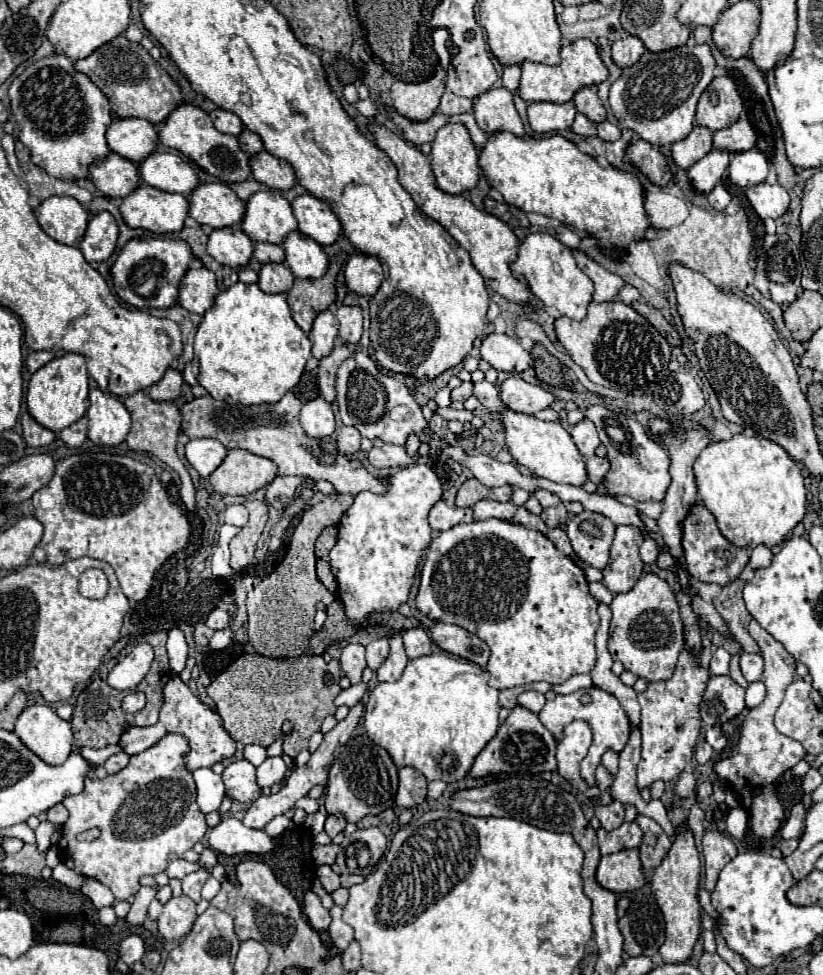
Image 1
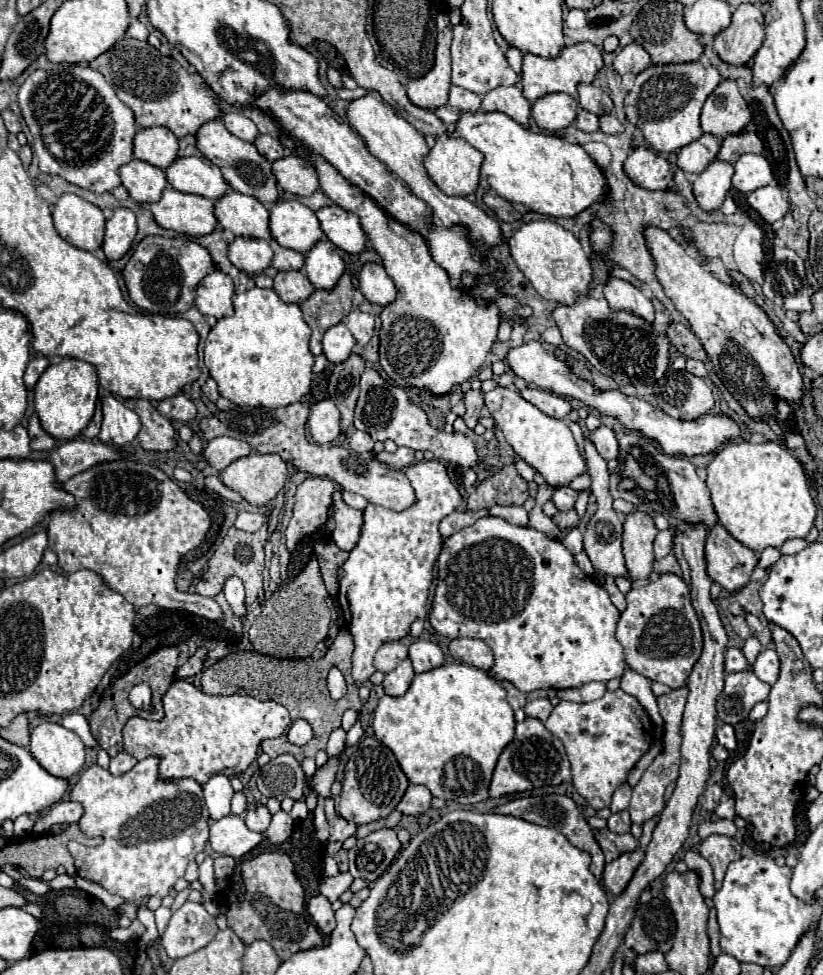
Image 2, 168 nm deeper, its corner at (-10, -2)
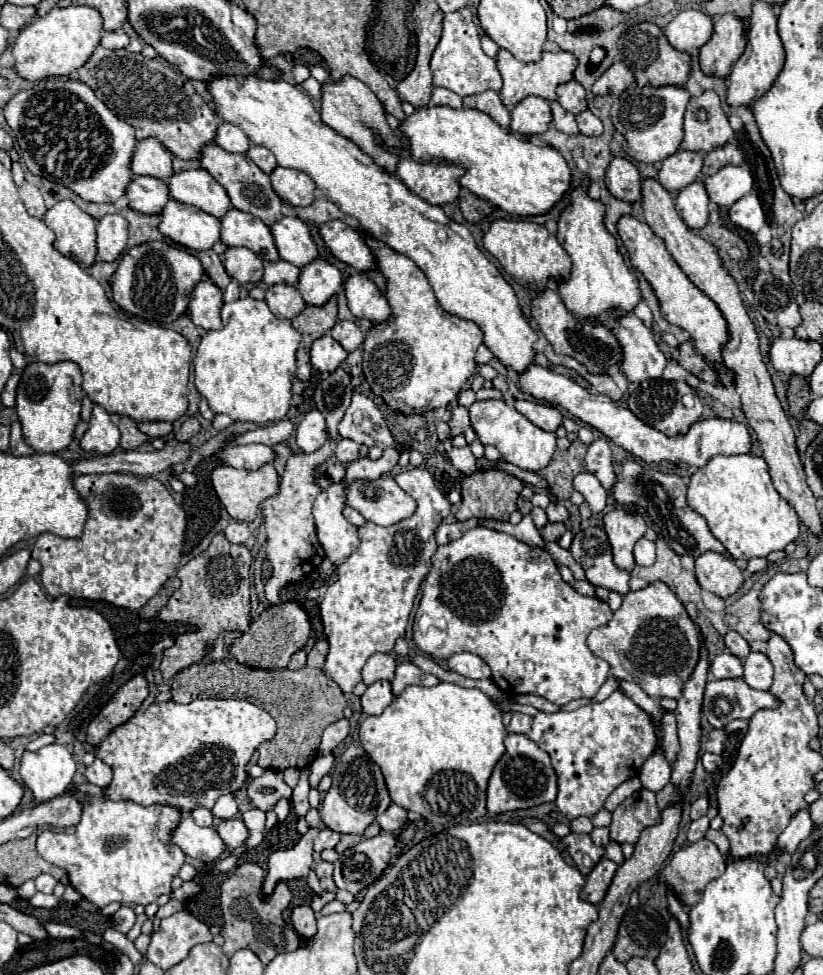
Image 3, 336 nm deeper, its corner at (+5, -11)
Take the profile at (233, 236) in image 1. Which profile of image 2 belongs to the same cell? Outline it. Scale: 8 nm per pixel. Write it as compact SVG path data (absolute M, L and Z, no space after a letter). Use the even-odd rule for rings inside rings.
M234 238L228 244L228 260L250 276L260 274L272 262L272 250L262 238Z

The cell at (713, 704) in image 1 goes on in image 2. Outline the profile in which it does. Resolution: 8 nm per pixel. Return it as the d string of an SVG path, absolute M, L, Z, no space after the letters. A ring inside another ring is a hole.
M752 670L726 674L724 690L718 696L718 718L726 724L738 724L748 718L752 706L768 698L770 684L758 680Z

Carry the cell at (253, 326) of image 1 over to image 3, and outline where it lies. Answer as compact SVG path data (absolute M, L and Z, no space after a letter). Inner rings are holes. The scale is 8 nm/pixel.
M251 297L237 299L233 303L225 303L221 311L223 329L209 331L197 349L193 359L195 371L195 387L209 401L213 413L229 415L233 421L249 421L249 423L269 423L279 421L289 411L291 401L291 385L297 375L295 351L301 343L301 335L293 329L291 321L277 319L265 301L255 301Z

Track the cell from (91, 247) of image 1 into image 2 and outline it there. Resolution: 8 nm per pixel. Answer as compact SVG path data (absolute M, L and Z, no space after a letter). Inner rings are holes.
M116 208L112 218L106 220L106 234L102 250L106 260L120 260L132 246L136 236L136 216L128 208Z

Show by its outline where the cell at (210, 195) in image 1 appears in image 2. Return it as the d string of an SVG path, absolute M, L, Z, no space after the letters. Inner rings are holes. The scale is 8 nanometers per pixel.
M228 190L214 202L214 216L222 228L232 230L236 236L272 238L268 230L268 210L248 194Z

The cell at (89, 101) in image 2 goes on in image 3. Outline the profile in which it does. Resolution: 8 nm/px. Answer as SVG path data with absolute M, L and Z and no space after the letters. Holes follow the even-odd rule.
M43 79L33 85L29 91L17 93L5 107L5 119L15 133L15 139L21 147L21 161L25 167L53 183L73 189L79 197L91 203L115 203L125 195L127 185L131 183L131 157L137 145L135 131L129 123L117 119L107 105L95 97L89 85L75 79Z

